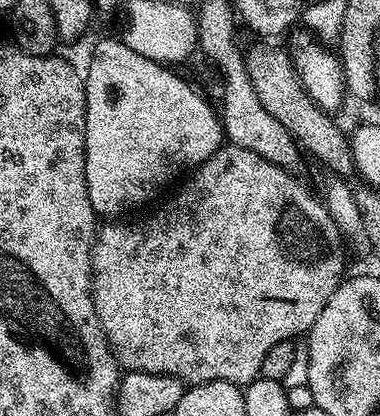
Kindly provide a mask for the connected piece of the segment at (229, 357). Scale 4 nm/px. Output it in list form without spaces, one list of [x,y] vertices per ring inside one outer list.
[[[223,145],[190,177],[171,203],[156,208],[147,219],[138,219],[135,223],[106,221],[103,222],[106,223],[103,227],[101,224],[97,228],[92,256],[92,294],[96,317],[119,368],[127,372],[143,371],[146,374],[170,375],[183,385],[208,381],[228,381],[245,385],[261,376],[264,357],[268,354],[268,349],[272,349],[272,345],[297,340],[297,335],[305,336],[309,332],[316,317],[320,317],[320,309],[328,305],[328,297],[332,297],[332,293],[336,293],[336,289],[342,284],[347,274],[346,251],[342,248],[344,236],[334,224],[325,203],[297,179],[299,176],[295,172],[285,171],[280,165],[272,165],[272,161],[248,149]]]

